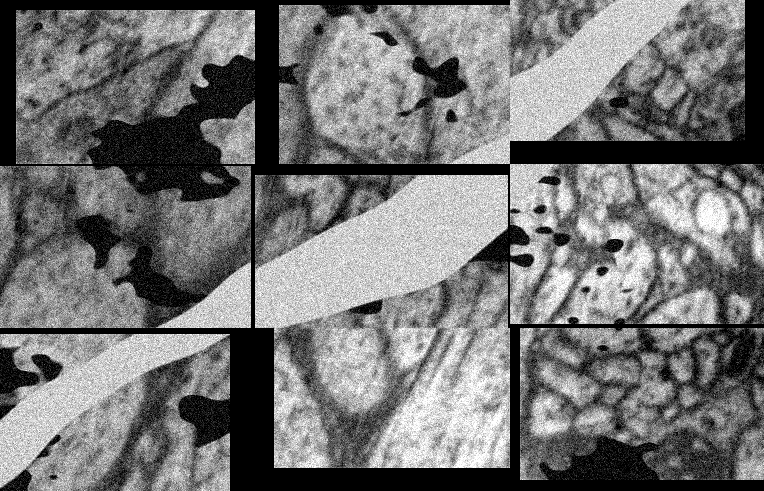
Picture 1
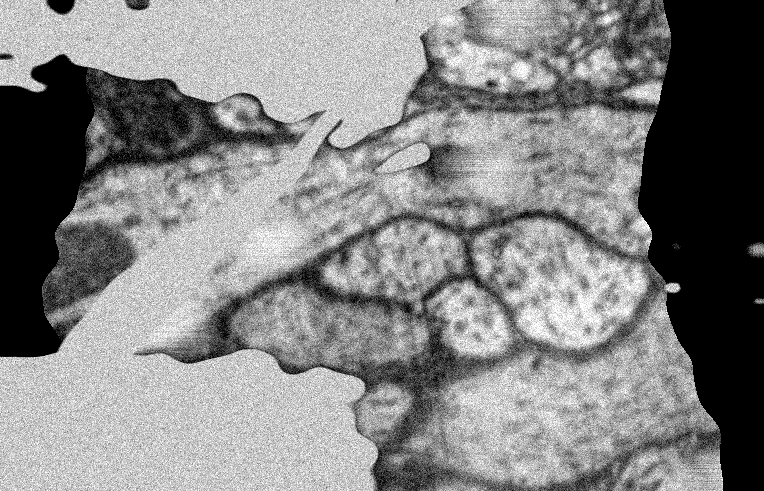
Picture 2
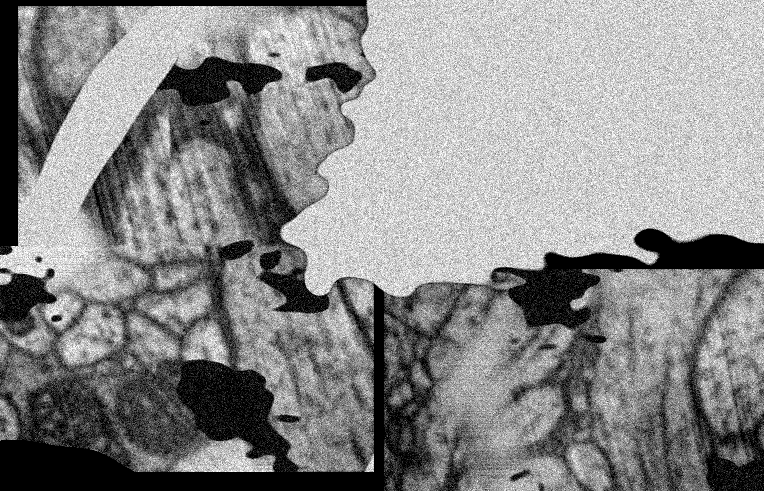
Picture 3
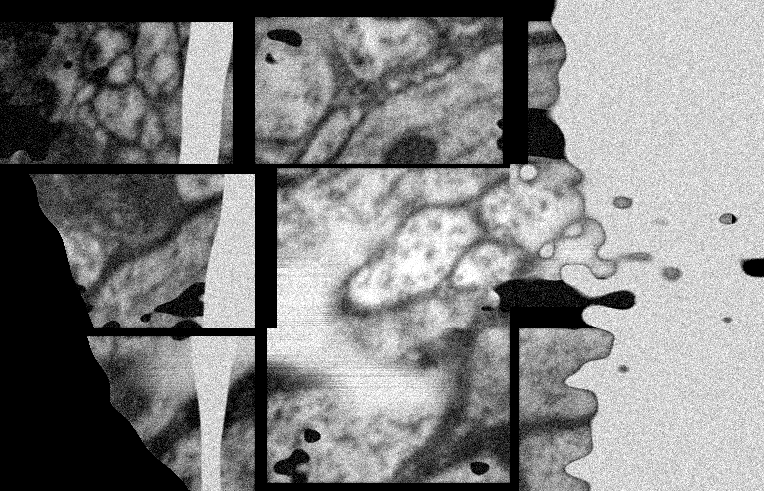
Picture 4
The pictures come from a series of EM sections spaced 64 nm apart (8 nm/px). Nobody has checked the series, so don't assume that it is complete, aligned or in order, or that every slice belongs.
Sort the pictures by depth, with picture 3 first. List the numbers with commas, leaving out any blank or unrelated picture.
3, 1, 4, 2

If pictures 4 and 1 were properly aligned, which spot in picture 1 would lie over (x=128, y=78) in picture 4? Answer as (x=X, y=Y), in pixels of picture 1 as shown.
(x=666, y=362)

